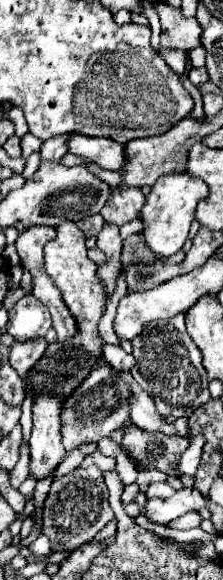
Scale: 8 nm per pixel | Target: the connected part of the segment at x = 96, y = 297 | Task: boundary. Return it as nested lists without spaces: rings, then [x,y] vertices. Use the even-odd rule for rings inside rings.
[[[64,222],[56,228],[58,236],[44,246],[44,268],[46,274],[52,278],[56,288],[62,294],[64,304],[68,306],[70,314],[76,320],[78,334],[70,340],[52,342],[48,344],[44,356],[30,368],[28,374],[22,376],[26,390],[30,390],[32,400],[36,400],[38,394],[52,394],[60,398],[60,406],[66,402],[66,398],[84,382],[84,378],[92,372],[96,362],[102,356],[102,338],[98,334],[98,322],[104,316],[106,310],[106,290],[102,288],[104,282],[100,276],[96,276],[98,266],[88,260],[86,256],[86,238],[78,230],[74,222]]]

